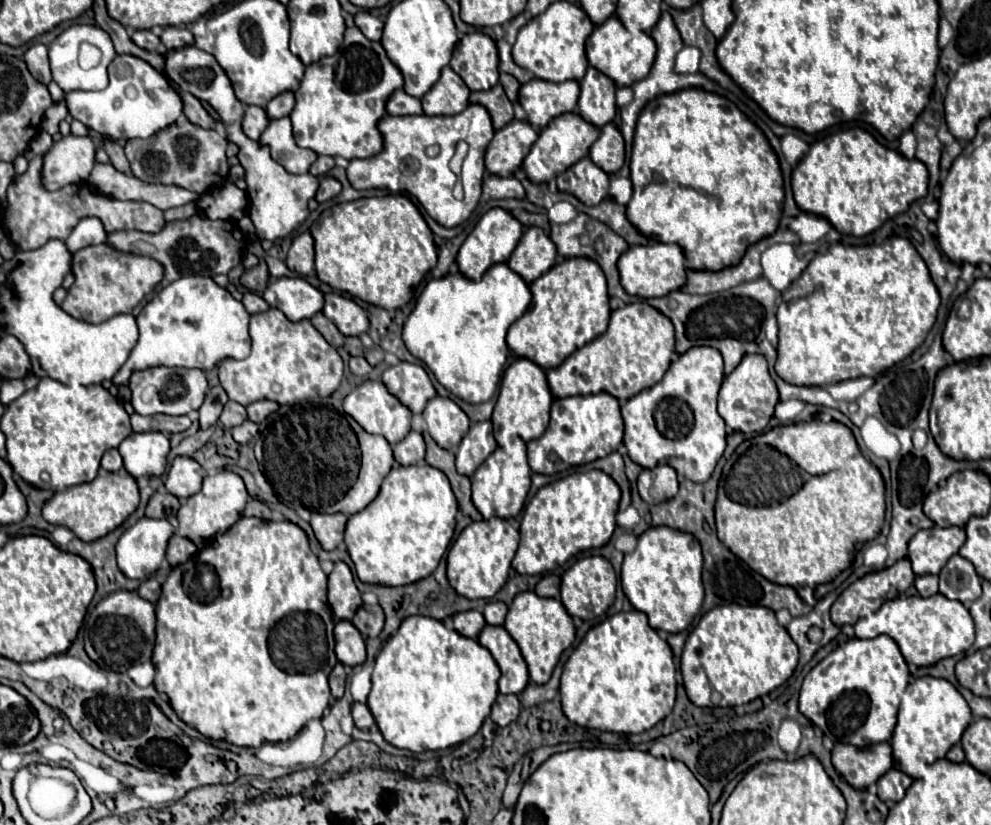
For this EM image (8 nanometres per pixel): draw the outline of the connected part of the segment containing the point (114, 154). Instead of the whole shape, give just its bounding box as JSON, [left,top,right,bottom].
[103,140,131,174]

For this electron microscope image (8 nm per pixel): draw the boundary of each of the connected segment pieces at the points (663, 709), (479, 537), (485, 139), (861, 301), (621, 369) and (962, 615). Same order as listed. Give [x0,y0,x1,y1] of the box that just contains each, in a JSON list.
[[561,612,677,734],[447,518,519,600],[347,104,495,228],[775,236,939,386],[547,302,675,400],[853,594,975,668]]

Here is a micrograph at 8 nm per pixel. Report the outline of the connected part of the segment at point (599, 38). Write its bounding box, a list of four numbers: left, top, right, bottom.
[585,16,655,88]

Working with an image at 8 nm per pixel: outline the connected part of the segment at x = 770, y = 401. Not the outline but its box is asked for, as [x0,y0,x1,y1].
[719,354,779,434]

